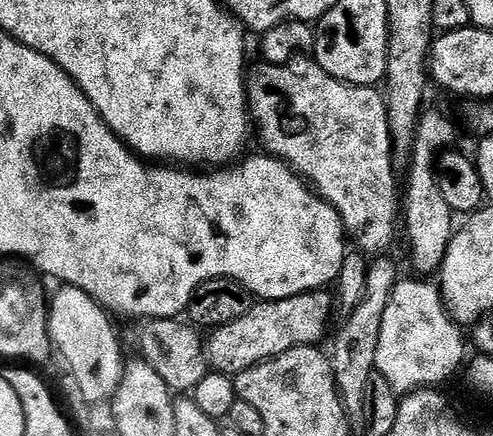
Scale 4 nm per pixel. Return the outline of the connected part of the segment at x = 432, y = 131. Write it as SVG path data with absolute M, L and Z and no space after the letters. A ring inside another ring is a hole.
M429 108L421 112L416 142L412 148L412 164L406 170L408 186L402 189L402 229L408 232L408 245L412 248L412 265L417 274L435 274L446 259L446 251L452 242L454 214L450 203L442 199L440 184L436 181L435 168L441 153L453 148L456 125L444 113Z

